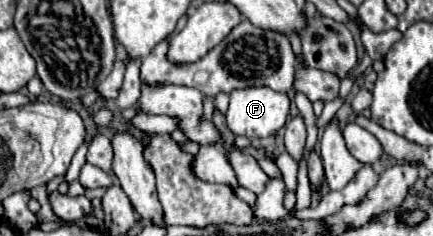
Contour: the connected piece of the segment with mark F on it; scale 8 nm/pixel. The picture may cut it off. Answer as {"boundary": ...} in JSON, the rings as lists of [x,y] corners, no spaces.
{"boundary":[[[247,87],[247,89],[231,91],[229,109],[225,113],[227,127],[235,135],[245,135],[245,137],[267,137],[275,133],[285,125],[287,115],[289,115],[289,97],[269,87]]]}

